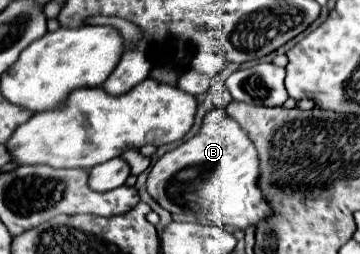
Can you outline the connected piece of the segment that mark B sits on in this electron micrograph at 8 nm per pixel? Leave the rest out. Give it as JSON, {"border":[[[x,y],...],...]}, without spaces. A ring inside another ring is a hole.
{"border":[[[211,109],[207,115],[205,115],[205,119],[203,119],[203,125],[201,125],[201,129],[199,129],[199,133],[195,135],[195,137],[191,137],[191,139],[187,139],[187,141],[183,141],[181,145],[177,145],[173,151],[169,151],[169,153],[165,153],[155,165],[153,165],[153,169],[151,169],[151,173],[149,173],[149,179],[147,179],[147,191],[149,191],[149,195],[161,205],[161,207],[165,207],[169,213],[177,213],[177,215],[189,215],[189,217],[195,217],[195,222],[175,222],[175,223],[201,223],[201,225],[219,225],[219,227],[223,227],[223,225],[229,225],[229,227],[237,227],[237,229],[247,229],[247,227],[255,227],[257,223],[261,223],[263,219],[269,219],[271,215],[273,215],[273,209],[271,209],[271,205],[267,203],[267,199],[265,199],[265,195],[263,195],[263,191],[259,189],[259,157],[257,157],[257,149],[255,149],[255,145],[251,143],[251,139],[249,139],[249,135],[245,133],[245,129],[235,121],[235,119],[231,119],[229,115],[227,115],[227,111],[223,111],[223,109]]]}

